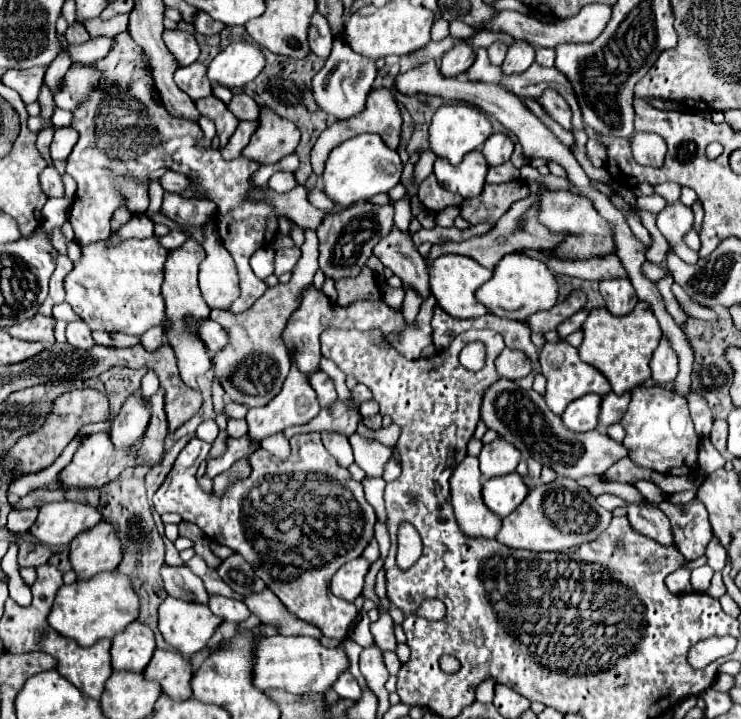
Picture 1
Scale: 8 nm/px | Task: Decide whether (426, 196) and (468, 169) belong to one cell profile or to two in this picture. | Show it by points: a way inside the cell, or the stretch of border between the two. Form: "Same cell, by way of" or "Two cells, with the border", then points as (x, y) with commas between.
Two cells, with the border (433, 173), (437, 177), (439, 184), (441, 184), (443, 188), (446, 188), (448, 191), (460, 194), (464, 199)

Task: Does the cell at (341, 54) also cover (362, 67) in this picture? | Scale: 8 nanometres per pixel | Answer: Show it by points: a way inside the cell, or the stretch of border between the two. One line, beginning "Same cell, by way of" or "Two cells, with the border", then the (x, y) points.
Same cell, by way of (352, 58)

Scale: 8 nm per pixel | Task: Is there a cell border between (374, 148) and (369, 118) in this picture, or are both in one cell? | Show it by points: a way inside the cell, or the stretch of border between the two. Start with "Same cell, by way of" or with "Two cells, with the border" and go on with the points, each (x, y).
Two cells, with the border (321, 177), (331, 150), (334, 150), (345, 140), (350, 140), (359, 134), (375, 133), (383, 139), (383, 142), (389, 148), (397, 149)

